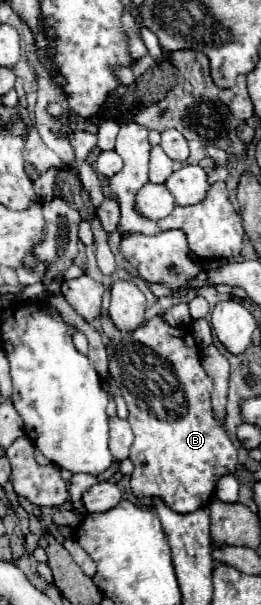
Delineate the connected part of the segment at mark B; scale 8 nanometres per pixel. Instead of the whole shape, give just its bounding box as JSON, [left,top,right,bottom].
[110,316,238,514]

